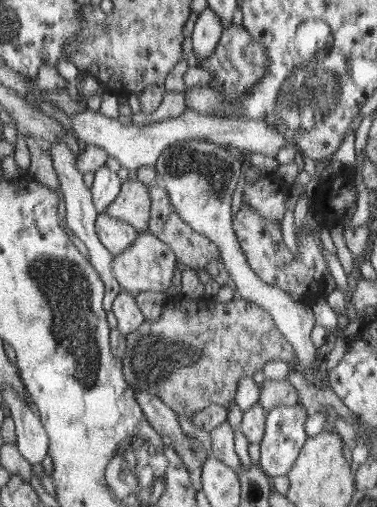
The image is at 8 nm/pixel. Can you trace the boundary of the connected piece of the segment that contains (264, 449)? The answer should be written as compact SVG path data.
M277 405L266 411L265 432L258 443L257 466L269 477L283 476L293 466L305 440L305 422L309 412L301 407Z

